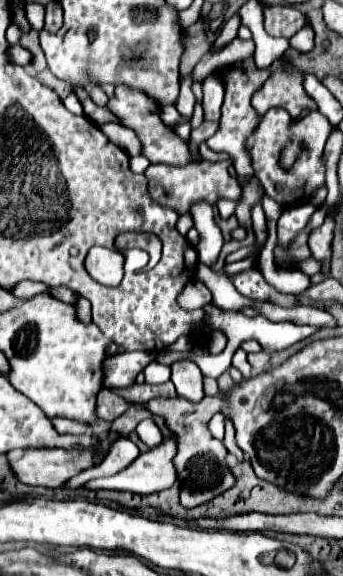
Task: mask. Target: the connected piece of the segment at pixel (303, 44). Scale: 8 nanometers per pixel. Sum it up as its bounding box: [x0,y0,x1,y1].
[290,23,314,51]

